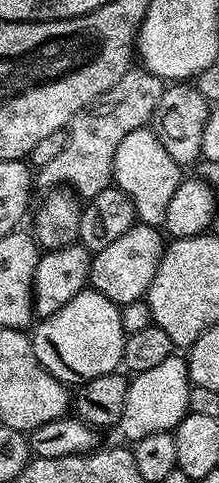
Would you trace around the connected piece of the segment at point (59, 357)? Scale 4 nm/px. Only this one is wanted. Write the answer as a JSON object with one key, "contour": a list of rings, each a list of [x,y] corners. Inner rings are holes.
{"contour":[[[93,287],[81,289],[64,303],[64,307],[60,307],[60,311],[56,311],[56,315],[41,318],[33,329],[36,359],[55,379],[67,386],[77,387],[83,381],[96,379],[96,375],[108,375],[122,364],[127,333],[122,326],[121,308]]]}

